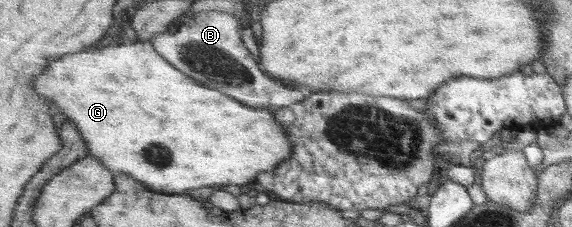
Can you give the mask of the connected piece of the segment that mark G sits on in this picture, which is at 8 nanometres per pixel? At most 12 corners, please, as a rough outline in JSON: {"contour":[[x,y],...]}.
{"contour":[[152,41],[35,81],[90,155],[161,193],[292,156],[275,109],[197,83]]}

